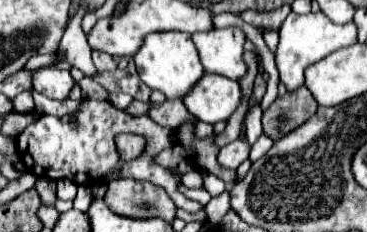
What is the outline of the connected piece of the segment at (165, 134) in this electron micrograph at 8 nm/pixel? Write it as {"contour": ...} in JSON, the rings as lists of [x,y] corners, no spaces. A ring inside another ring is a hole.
{"contour":[[[83,99],[79,105],[79,111],[69,113],[67,119],[55,117],[55,115],[39,115],[31,125],[23,129],[23,133],[17,137],[17,151],[21,161],[25,163],[25,169],[35,173],[37,177],[47,179],[69,179],[77,185],[97,183],[103,181],[107,173],[111,173],[117,165],[121,165],[121,177],[133,177],[137,181],[149,181],[153,185],[159,185],[167,191],[167,195],[173,199],[173,203],[189,213],[197,213],[203,207],[197,201],[187,199],[179,193],[177,185],[179,181],[185,187],[203,187],[203,179],[199,171],[191,171],[191,163],[183,161],[179,163],[179,173],[171,175],[167,169],[159,167],[153,157],[163,151],[165,147],[171,147],[175,143],[173,131],[167,127],[159,127],[155,121],[151,121],[147,115],[131,117],[123,109],[113,107],[109,101],[97,101],[97,99]],[[117,133],[137,133],[147,139],[145,153],[129,163],[123,163],[117,155],[113,137]],[[185,173],[185,175],[183,175]],[[183,175],[183,177],[181,177]]]}

